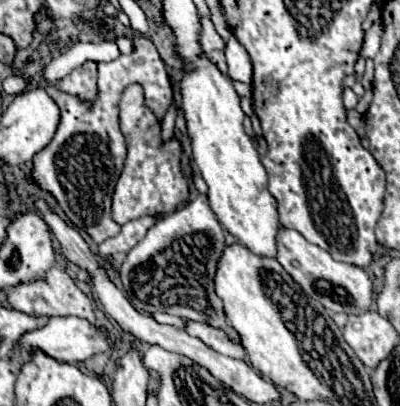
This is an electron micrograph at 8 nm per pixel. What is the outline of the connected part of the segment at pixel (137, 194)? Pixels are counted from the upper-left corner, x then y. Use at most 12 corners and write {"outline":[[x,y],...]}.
{"outline":[[143,88],[121,98],[127,160],[113,220],[173,212],[189,196],[181,144],[161,140]]}

